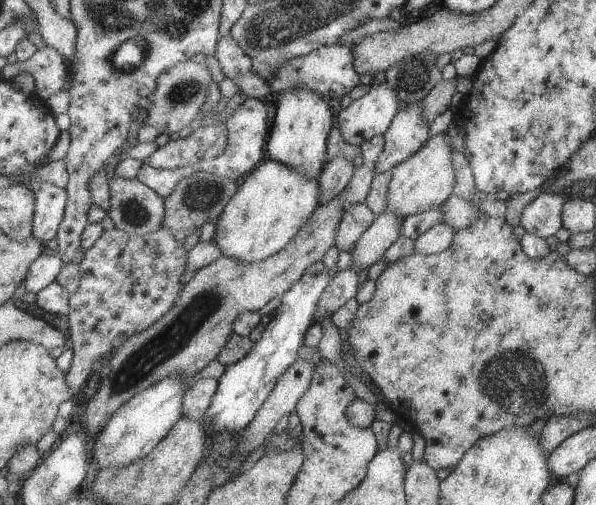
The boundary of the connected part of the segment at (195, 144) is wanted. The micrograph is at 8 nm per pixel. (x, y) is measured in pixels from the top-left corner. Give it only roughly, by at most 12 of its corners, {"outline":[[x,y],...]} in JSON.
{"outline":[[226,123],[172,138],[144,161],[156,169],[216,159],[228,147]]}

